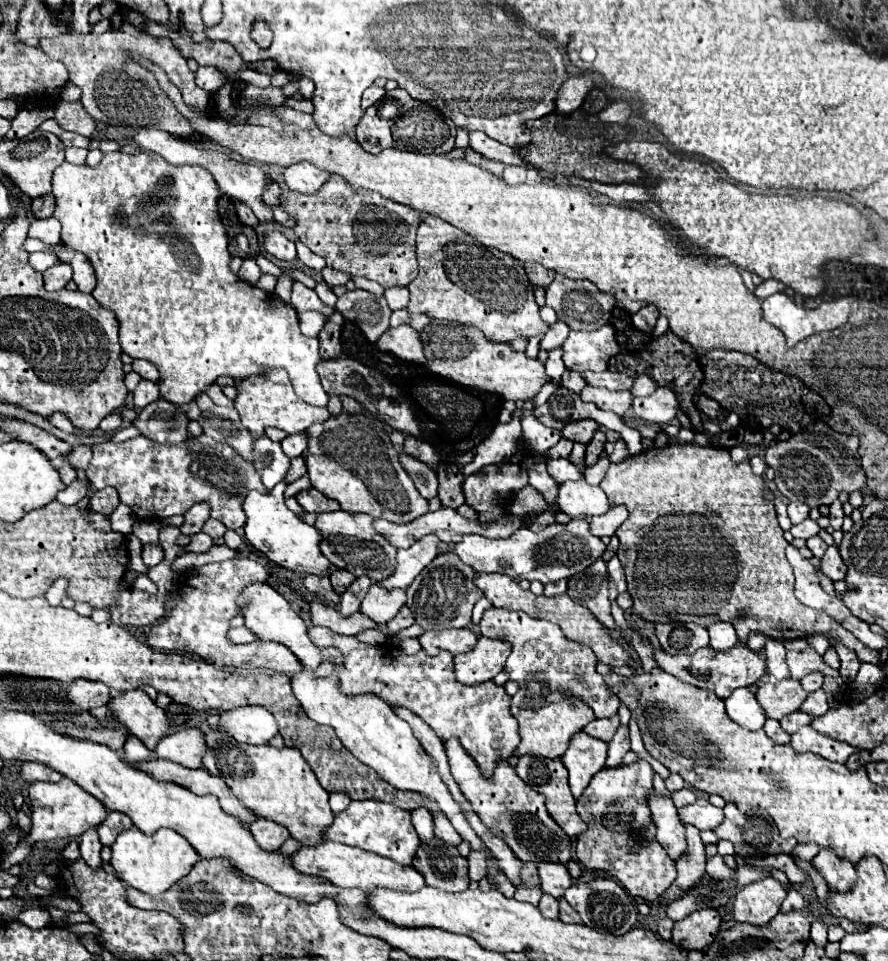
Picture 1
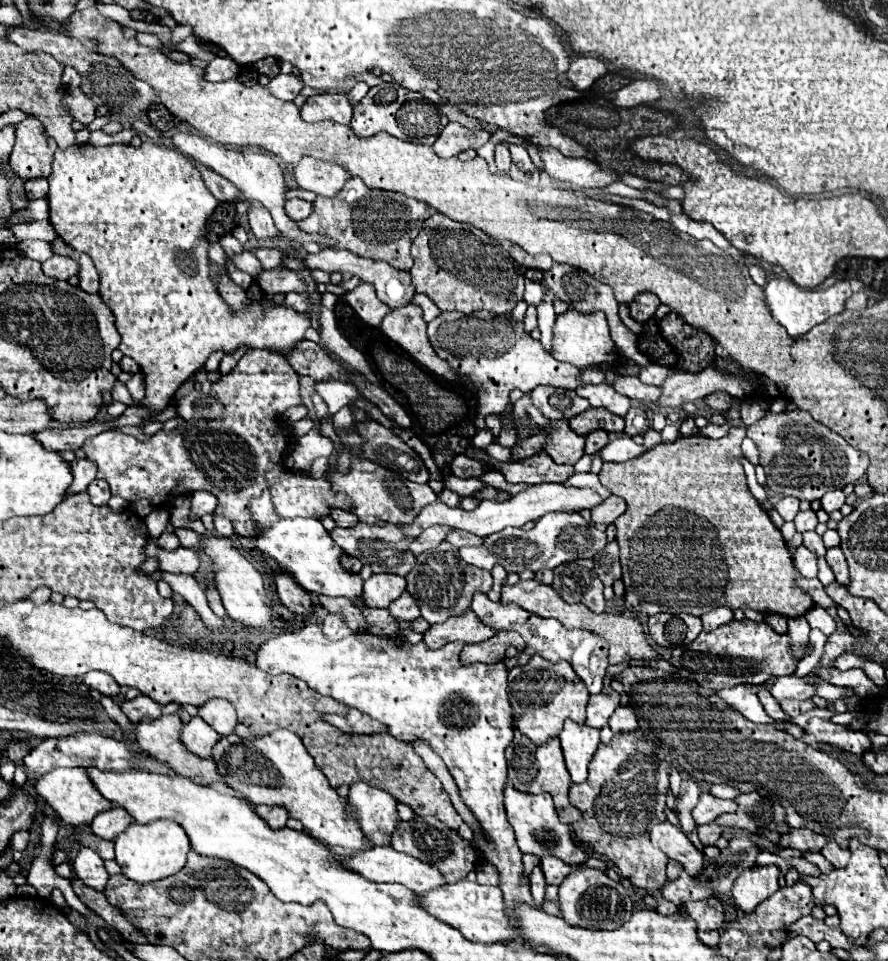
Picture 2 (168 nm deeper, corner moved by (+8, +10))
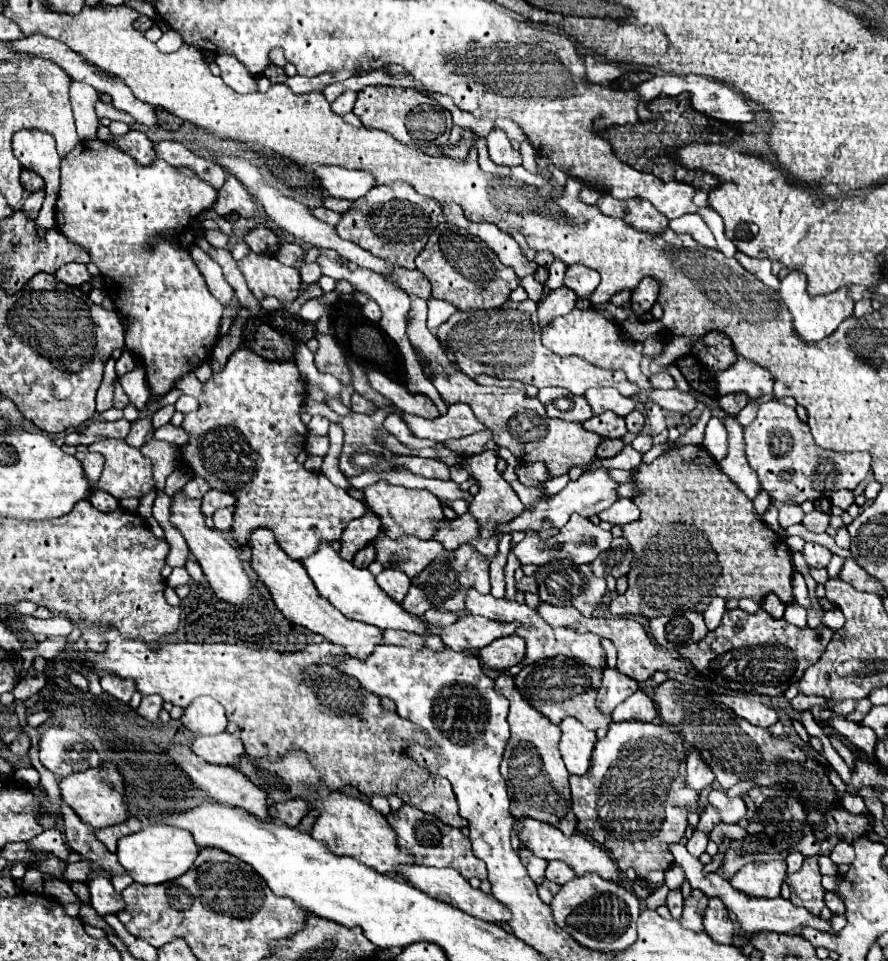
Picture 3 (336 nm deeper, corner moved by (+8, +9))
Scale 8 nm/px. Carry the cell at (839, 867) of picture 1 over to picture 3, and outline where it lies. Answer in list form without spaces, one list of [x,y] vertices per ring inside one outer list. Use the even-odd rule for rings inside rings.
[[[840,841],[840,843],[832,849],[830,859],[832,859],[836,865],[842,865],[842,863],[850,865],[850,863],[854,861],[854,847],[852,847],[850,843],[846,843],[846,841]]]

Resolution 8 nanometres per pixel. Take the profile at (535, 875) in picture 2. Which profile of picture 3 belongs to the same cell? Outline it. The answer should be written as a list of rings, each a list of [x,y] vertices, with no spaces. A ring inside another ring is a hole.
[[[522,849],[522,851],[520,851],[520,859],[522,859],[524,867],[528,869],[530,879],[538,885],[538,883],[544,879],[544,869],[546,869],[548,861],[544,861],[544,859],[540,859],[540,857],[532,855],[528,849]]]

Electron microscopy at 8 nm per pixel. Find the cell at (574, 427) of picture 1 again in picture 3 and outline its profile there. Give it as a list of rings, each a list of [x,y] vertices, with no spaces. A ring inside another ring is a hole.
[[[606,411],[602,415],[594,415],[592,419],[584,421],[582,423],[584,429],[592,431],[592,433],[598,433],[600,437],[624,437],[626,435],[626,423],[620,415],[612,413],[612,411]]]

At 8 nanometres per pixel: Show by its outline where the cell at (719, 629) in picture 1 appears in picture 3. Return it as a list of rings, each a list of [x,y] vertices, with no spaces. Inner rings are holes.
[[[716,597],[716,599],[708,605],[708,609],[704,611],[706,627],[708,627],[708,629],[716,629],[716,627],[720,625],[720,621],[722,621],[724,613],[726,613],[726,601],[724,601],[724,599],[720,599],[720,597]]]

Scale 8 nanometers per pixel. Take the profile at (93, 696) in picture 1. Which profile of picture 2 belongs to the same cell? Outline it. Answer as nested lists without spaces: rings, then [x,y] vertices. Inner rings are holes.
[[[88,672],[84,676],[84,684],[90,686],[90,688],[96,688],[100,694],[106,694],[110,698],[120,696],[120,686],[106,672]]]

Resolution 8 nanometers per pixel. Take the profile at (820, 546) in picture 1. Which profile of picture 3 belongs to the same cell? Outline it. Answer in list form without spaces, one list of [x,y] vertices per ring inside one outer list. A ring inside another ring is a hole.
[[[806,543],[802,555],[810,567],[826,567],[832,559],[832,553],[826,547],[816,545],[816,543]]]

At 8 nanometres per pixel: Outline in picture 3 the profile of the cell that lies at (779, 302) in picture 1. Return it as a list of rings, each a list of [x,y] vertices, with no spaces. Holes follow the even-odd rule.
[[[790,271],[782,281],[780,281],[780,299],[782,303],[788,307],[790,315],[792,315],[792,323],[794,323],[794,331],[804,339],[804,341],[820,341],[824,337],[828,337],[846,317],[852,315],[854,309],[854,299],[850,295],[848,287],[842,287],[830,295],[808,295],[806,291],[806,281],[804,275],[798,271]]]

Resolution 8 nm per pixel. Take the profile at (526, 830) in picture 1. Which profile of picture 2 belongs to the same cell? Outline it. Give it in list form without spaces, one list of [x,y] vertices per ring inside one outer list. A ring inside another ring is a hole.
[[[506,786],[506,814],[508,814],[510,826],[514,828],[516,844],[520,848],[520,852],[534,854],[538,858],[556,856],[570,866],[584,864],[590,858],[590,854],[586,850],[582,850],[580,846],[574,844],[570,828],[558,820],[550,794],[530,796],[530,794],[522,794],[522,792],[514,790],[512,786]]]

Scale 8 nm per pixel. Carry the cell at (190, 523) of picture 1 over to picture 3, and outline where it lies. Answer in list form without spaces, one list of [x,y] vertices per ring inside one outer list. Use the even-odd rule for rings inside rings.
[[[210,489],[210,491],[202,497],[202,511],[206,513],[204,517],[212,517],[212,513],[214,513],[216,509],[232,507],[232,505],[234,505],[234,501],[236,501],[236,497],[232,497],[230,493]]]

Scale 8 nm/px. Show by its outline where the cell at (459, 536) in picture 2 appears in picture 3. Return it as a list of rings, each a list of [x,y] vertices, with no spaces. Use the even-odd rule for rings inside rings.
[[[492,535],[492,537],[488,537],[488,539],[482,539],[482,537],[472,539],[470,545],[472,545],[478,553],[482,553],[482,555],[486,555],[486,557],[494,557],[496,551],[498,551],[498,535]]]

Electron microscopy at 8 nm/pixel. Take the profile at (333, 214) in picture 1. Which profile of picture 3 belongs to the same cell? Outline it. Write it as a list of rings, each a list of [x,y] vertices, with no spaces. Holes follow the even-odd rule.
[[[408,183],[378,185],[364,197],[356,199],[352,207],[340,215],[336,231],[342,239],[360,245],[378,259],[390,261],[390,265],[416,269],[414,259],[424,249],[432,229],[436,229],[440,213],[442,207],[436,199],[418,195]]]

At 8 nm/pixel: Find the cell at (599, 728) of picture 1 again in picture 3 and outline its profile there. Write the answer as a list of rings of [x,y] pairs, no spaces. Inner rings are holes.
[[[604,669],[602,685],[598,689],[596,707],[604,715],[610,715],[614,711],[614,707],[620,705],[626,697],[630,697],[636,689],[638,689],[638,683],[634,679],[618,673],[616,669]]]

